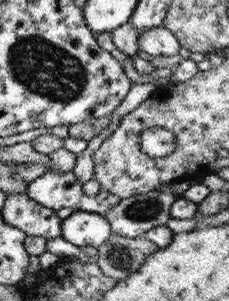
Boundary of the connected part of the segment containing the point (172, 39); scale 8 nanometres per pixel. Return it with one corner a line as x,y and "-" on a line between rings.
155,26
140,33
136,39
137,48
149,56
172,56
177,54
177,38
164,26

